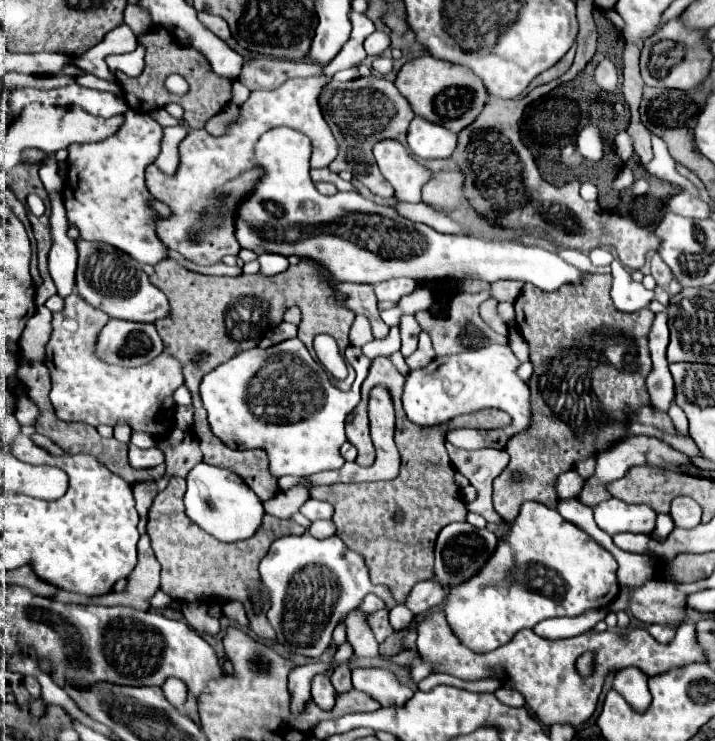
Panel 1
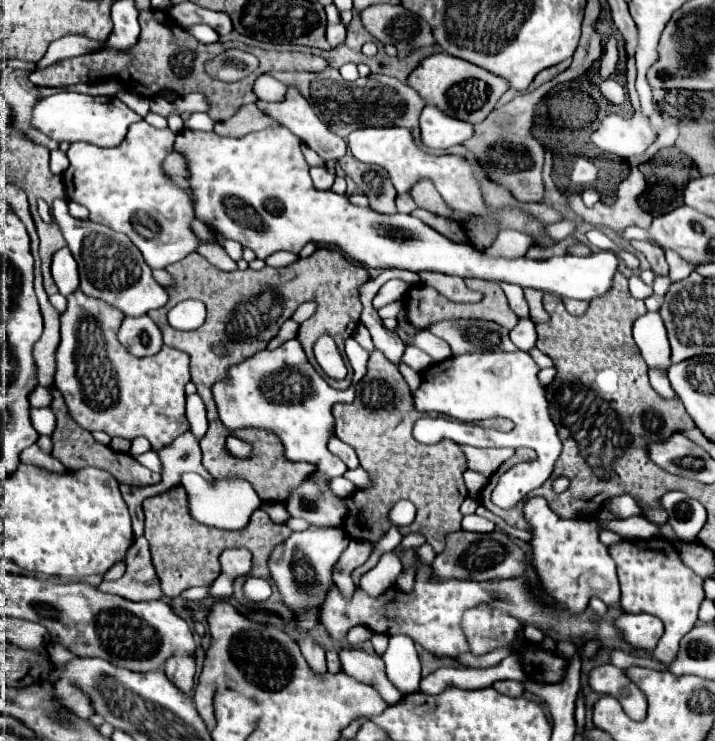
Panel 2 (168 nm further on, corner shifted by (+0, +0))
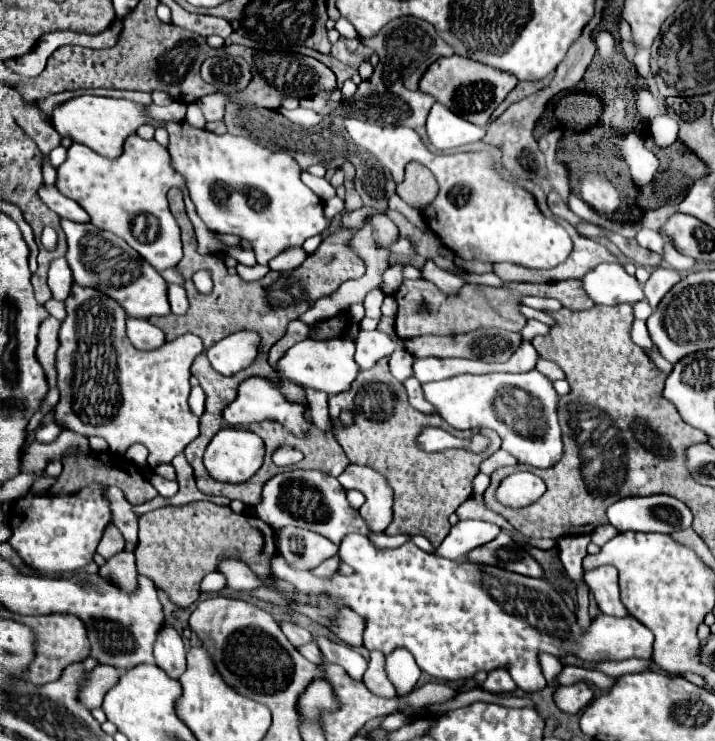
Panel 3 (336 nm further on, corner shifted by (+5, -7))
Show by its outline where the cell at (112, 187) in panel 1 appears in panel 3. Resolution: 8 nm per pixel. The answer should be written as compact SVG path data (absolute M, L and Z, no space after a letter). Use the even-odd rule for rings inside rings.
M132 135L126 139L124 153L118 159L104 159L98 153L94 153L90 147L82 143L72 143L72 147L68 149L68 159L56 169L56 173L58 173L56 187L62 195L74 199L90 215L90 221L96 227L104 231L112 231L114 235L124 239L132 249L144 255L144 259L156 271L174 267L182 259L180 227L172 217L166 201L166 193L170 187L182 189L187 214L196 229L200 253L226 255L242 265L256 265L254 251L242 249L238 245L236 247L224 245L218 233L210 231L204 225L204 221L194 211L194 204L186 189L184 177L178 171L172 171L168 149L156 141L146 141L140 139L138 135Z

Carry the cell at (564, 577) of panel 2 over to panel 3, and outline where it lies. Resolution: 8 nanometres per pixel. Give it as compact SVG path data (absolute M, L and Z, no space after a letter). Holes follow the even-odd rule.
M604 565L592 571L584 573L584 581L588 583L594 599L598 601L598 607L606 615L614 617L626 617L630 615L628 609L620 601L620 589L618 589L618 573L616 567Z

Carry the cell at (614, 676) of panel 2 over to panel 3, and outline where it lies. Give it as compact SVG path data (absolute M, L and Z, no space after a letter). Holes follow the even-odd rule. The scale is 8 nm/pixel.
M576 683L570 687L558 687L554 693L554 703L564 713L578 713L582 711L590 701L594 693L586 683Z

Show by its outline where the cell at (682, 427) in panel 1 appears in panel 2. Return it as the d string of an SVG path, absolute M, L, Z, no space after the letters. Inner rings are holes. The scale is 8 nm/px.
M649 370L649 378L651 378L651 386L653 386L663 398L667 398L667 400L675 398L675 392L673 392L669 380L667 380L667 374L661 374L659 370L657 370L657 372L655 372L655 370Z

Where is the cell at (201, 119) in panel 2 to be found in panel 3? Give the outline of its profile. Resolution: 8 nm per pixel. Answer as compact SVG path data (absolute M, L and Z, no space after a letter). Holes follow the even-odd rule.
M192 103L188 105L188 113L186 113L186 121L194 127L204 127L206 121L204 121L204 115L202 115L202 109L198 107L198 103Z

